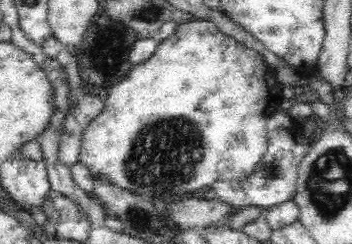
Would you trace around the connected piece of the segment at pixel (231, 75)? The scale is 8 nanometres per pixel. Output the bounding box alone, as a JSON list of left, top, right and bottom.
[77,19,285,202]

